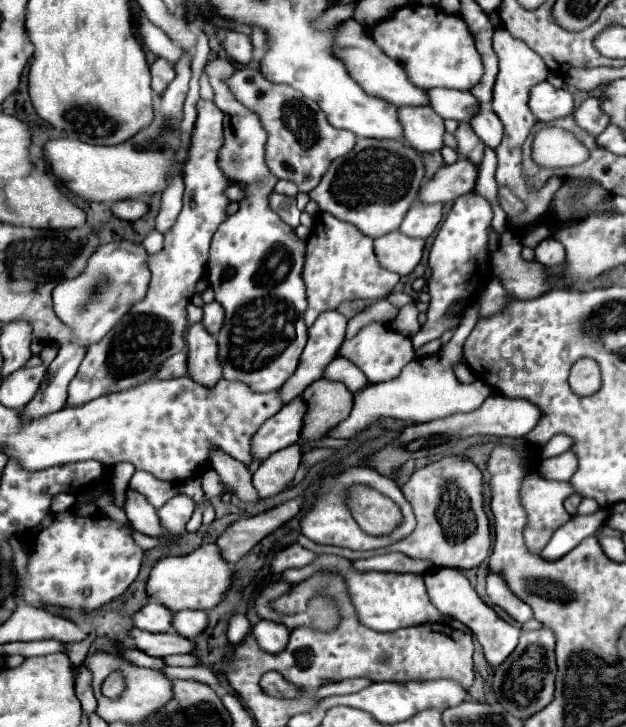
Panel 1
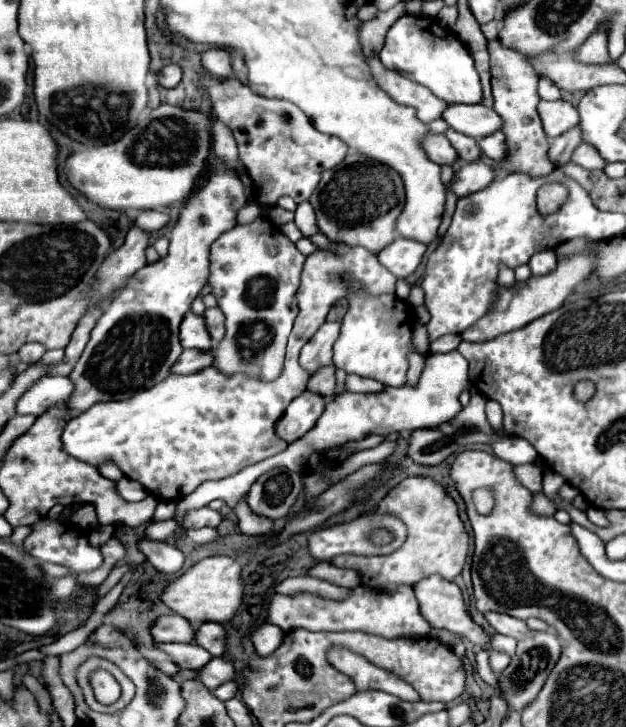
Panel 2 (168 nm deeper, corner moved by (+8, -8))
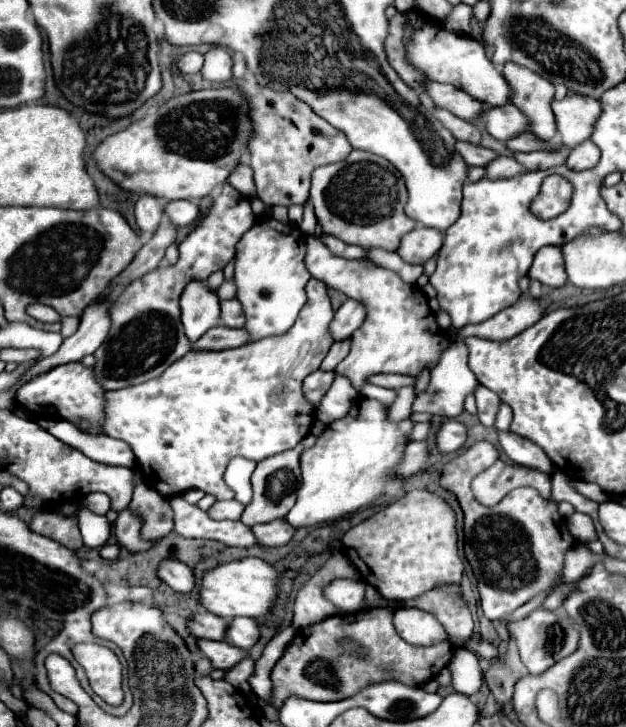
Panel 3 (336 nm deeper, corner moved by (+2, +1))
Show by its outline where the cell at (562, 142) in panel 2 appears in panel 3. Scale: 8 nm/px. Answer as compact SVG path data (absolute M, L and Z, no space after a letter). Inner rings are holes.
M559 149L559 151L533 151L533 153L513 153L513 157L525 165L529 171L535 169L549 169L555 165L563 165L569 155L569 149Z

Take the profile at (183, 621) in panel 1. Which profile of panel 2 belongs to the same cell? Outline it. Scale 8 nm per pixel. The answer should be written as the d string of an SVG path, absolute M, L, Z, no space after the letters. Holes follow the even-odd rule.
M203 622L197 628L197 636L195 642L203 648L207 648L207 652L211 656L221 656L225 650L225 630L221 624L215 622Z

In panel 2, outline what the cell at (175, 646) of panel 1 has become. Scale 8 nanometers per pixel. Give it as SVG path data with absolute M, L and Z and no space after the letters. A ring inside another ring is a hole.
M155 644L159 650L169 654L169 658L179 666L179 668L189 668L189 670L199 670L203 668L211 654L197 646L197 644Z

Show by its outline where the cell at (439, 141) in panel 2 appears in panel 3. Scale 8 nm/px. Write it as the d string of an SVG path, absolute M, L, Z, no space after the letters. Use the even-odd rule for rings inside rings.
M457 141L455 149L457 149L457 153L463 155L467 165L485 167L487 163L491 163L491 159L499 157L493 149L487 149L487 147L481 147L481 145L471 145L471 143L465 143L465 141Z

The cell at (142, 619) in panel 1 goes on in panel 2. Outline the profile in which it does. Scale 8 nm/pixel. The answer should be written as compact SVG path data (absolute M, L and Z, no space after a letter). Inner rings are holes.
M177 614L159 616L149 632L155 642L193 642L191 624Z

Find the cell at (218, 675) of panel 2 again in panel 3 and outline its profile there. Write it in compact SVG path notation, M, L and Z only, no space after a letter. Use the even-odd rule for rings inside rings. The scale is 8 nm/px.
M247 657L247 659L243 659L237 667L233 667L231 671L227 671L225 681L229 681L233 687L237 687L237 689L241 689L243 693L247 693L247 691L251 691L251 687L249 687L249 677L253 675L253 671L255 671L255 661L253 661L251 657Z

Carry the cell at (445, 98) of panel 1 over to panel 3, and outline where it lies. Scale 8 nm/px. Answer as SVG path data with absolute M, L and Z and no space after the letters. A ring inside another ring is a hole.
M515 105L491 107L481 115L485 129L499 141L509 141L515 135L529 131L529 119Z

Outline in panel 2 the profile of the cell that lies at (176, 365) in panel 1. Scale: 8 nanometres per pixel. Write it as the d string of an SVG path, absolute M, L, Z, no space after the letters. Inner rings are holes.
M183 350L183 354L177 358L177 362L173 364L171 372L173 374L193 374L199 372L207 366L211 366L213 356L211 352L199 352L199 350Z

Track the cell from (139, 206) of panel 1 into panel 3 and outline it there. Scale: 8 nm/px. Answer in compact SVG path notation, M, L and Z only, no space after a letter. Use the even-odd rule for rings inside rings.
M169 201L165 205L165 215L175 225L191 225L199 217L199 205L193 201Z

